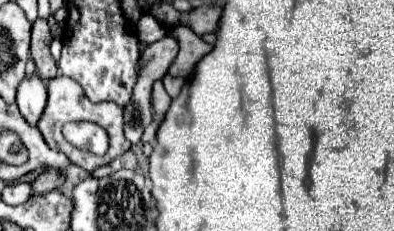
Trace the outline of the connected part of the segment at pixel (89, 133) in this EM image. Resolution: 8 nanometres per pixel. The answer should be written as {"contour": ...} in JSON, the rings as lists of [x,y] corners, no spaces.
{"contour":[[[69,122],[62,128],[63,136],[76,148],[103,156],[109,148],[109,139],[104,128],[91,122]]]}

